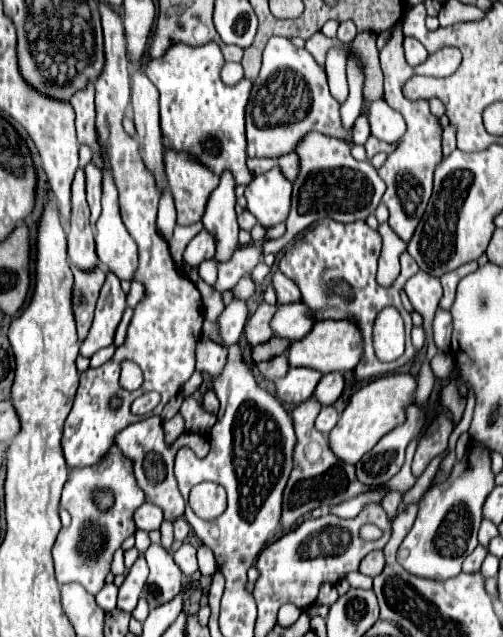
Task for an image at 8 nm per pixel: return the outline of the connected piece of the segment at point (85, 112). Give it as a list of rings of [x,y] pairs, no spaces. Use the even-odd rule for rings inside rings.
[[[88,84],[86,90],[80,90],[70,100],[74,114],[76,114],[76,132],[78,142],[90,146],[92,150],[92,162],[104,170],[104,158],[100,152],[100,146],[96,142],[96,128],[94,128],[94,84]]]

